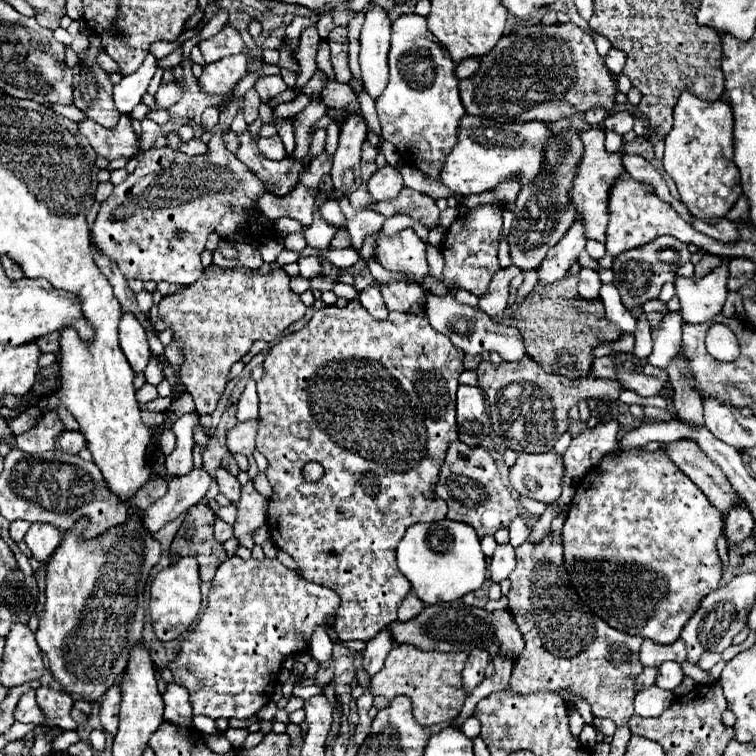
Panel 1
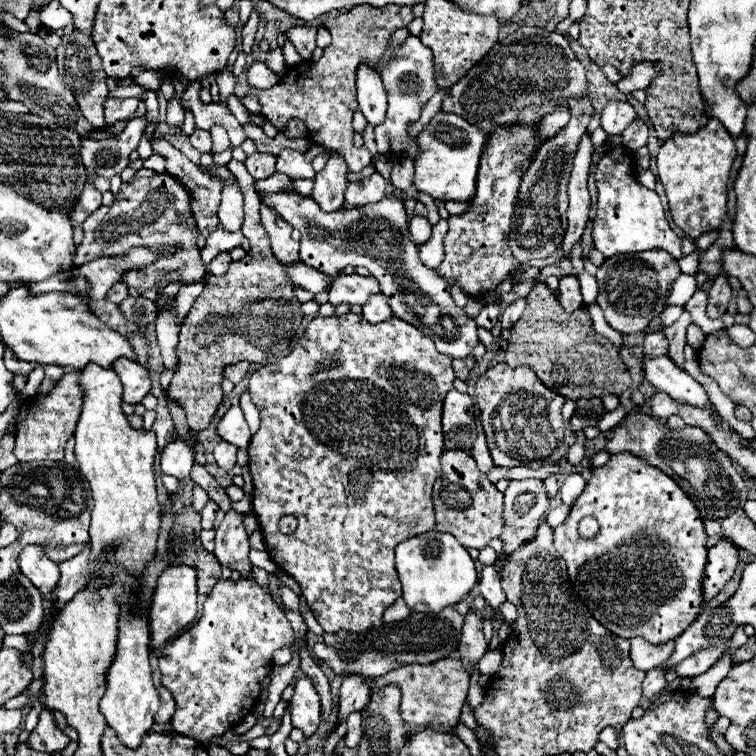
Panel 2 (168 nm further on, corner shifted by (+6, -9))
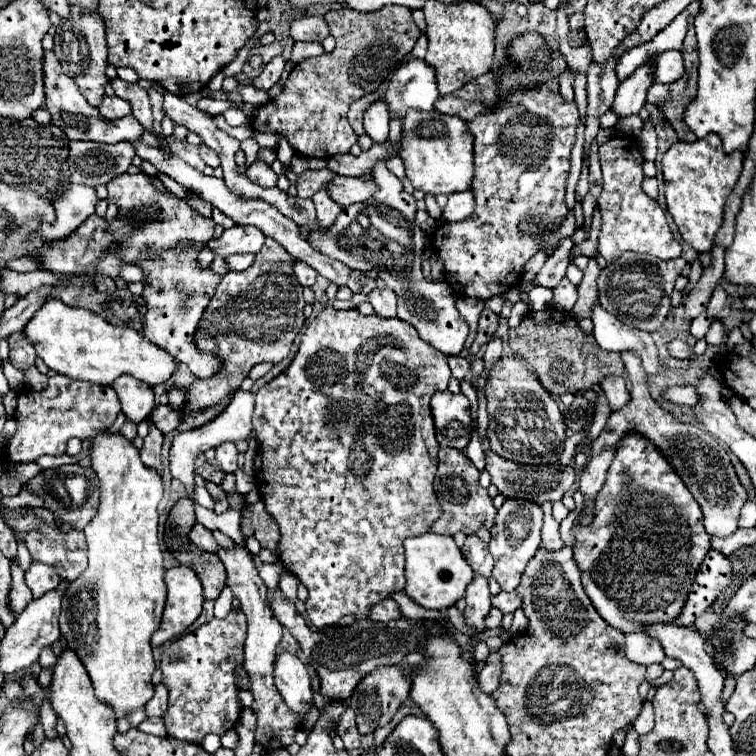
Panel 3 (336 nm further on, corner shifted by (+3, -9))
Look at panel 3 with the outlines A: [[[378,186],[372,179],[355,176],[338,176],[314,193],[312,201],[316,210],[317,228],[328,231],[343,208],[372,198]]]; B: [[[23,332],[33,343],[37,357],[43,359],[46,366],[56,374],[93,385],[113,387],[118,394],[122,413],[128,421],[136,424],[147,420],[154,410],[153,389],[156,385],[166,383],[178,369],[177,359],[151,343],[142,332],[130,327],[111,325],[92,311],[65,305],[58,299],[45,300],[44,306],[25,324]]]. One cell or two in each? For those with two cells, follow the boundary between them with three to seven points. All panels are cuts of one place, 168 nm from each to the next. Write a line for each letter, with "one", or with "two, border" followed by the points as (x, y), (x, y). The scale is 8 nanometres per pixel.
A: two, border (324, 187), (327, 194), (343, 207)
B: two, border (111, 386), (122, 374), (130, 374), (152, 389)

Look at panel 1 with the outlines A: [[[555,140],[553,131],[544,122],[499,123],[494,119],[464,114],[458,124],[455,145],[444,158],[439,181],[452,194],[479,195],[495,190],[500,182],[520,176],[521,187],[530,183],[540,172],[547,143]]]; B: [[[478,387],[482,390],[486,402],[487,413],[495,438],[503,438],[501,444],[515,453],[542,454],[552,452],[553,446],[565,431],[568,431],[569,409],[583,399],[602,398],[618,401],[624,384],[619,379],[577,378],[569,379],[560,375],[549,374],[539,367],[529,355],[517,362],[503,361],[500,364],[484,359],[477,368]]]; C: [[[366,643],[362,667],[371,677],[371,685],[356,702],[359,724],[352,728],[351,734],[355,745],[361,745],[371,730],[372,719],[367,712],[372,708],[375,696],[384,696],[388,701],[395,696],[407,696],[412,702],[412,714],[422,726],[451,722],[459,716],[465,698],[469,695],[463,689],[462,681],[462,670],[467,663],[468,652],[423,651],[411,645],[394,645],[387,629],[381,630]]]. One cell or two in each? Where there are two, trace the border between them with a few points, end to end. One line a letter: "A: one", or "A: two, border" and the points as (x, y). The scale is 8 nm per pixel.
A: one
B: one
C: two, border (394, 645), (385, 657), (383, 666), (371, 677)

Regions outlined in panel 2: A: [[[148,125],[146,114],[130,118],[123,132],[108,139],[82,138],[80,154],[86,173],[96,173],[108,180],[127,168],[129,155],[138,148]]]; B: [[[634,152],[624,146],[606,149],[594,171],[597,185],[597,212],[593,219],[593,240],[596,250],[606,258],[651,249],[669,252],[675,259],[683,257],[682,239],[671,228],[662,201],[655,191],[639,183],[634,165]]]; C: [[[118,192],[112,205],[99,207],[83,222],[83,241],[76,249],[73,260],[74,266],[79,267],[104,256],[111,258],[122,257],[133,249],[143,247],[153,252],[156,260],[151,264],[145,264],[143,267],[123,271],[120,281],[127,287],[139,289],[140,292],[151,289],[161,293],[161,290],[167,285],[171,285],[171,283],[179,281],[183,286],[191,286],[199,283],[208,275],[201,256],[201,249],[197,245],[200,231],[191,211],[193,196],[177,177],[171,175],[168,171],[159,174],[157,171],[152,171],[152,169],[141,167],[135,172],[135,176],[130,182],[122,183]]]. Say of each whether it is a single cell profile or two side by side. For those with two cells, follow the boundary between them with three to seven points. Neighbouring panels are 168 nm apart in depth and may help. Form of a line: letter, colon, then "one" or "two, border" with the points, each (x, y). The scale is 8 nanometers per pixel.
A: one
B: one
C: one

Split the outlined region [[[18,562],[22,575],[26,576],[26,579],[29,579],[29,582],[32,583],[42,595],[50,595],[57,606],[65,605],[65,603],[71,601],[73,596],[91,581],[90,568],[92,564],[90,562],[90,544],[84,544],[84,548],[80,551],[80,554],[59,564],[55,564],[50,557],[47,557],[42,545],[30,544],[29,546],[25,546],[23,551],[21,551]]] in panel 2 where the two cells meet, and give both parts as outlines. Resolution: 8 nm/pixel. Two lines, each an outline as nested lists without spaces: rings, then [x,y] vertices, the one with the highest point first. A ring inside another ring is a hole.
[[[30,544],[25,546],[18,557],[20,571],[42,595],[49,596],[60,579],[58,564],[47,557],[43,546]]]
[[[84,544],[80,554],[59,563],[58,567],[60,569],[60,579],[50,596],[55,605],[62,606],[71,601],[73,596],[91,581],[90,544]]]

